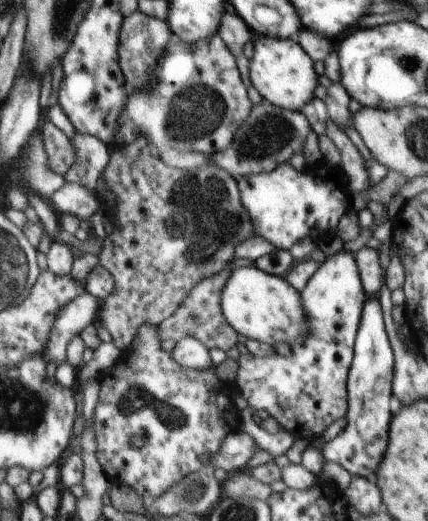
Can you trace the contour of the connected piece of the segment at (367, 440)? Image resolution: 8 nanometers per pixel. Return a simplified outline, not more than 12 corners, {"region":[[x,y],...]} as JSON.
{"region":[[377,298],[362,306],[347,426],[325,462],[375,483],[391,422],[393,351]]}

